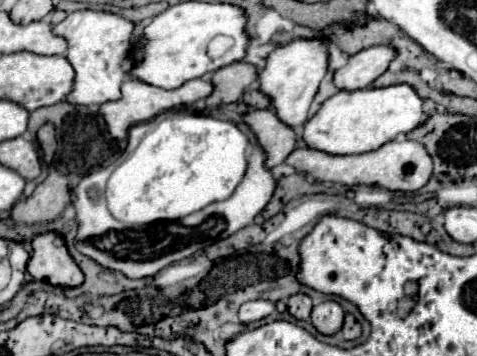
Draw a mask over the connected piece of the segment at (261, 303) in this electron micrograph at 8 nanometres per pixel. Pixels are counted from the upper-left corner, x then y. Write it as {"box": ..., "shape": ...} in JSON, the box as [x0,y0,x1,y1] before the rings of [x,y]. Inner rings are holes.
{"box":[239,300,275,324],"shape":[[[249,300],[239,308],[239,320],[243,324],[251,324],[269,316],[273,310],[275,310],[275,304],[271,300]]]}

